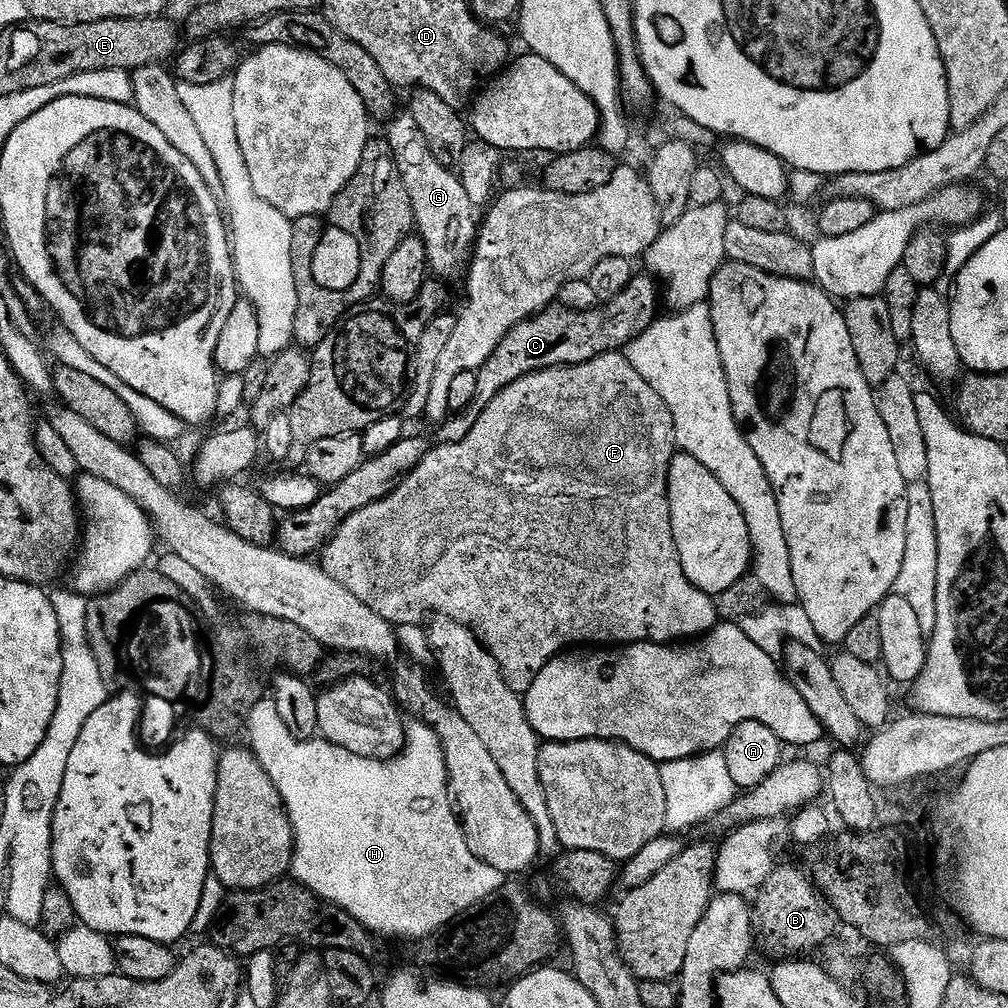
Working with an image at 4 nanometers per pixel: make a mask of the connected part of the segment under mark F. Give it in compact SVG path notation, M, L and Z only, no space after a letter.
M607 352L572 368L535 372L499 392L486 406L478 422L474 422L474 430L470 430L465 440L433 447L390 495L358 510L358 514L350 514L350 518L338 526L336 533L324 545L318 563L327 576L350 590L358 602L370 606L370 610L374 610L374 614L378 614L378 618L387 624L423 625L433 614L439 614L472 629L485 650L496 659L506 686L523 694L530 690L541 670L569 646L688 642L716 627L715 599L698 590L698 586L686 578L686 570L682 570L682 562L678 558L678 546L674 546L668 501L668 471L677 451L670 406L666 406L666 402L662 402L662 398L658 398L658 393L651 388L650 382L646 382L646 378L642 378L642 374L630 366L627 355Z

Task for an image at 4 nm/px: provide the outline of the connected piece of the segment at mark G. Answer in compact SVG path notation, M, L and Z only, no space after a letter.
M407 110L401 111L401 116L393 115L386 127L386 139L394 154L402 186L406 186L406 194L410 194L410 206L416 219L415 231L426 246L429 269L440 278L463 277L478 243L478 205L470 202L466 190L462 190L459 175L434 158L430 146L426 146L426 138L422 138L422 130L418 130L418 122L414 122Z

